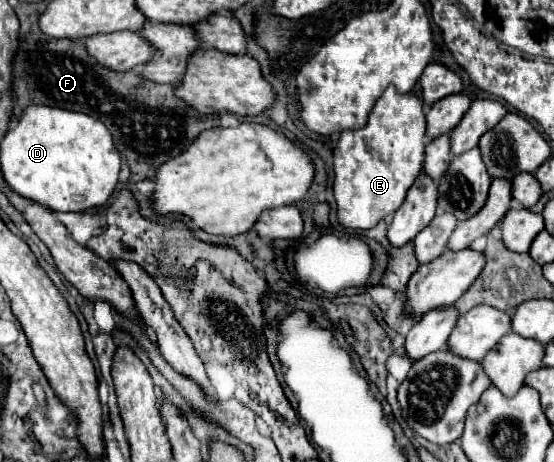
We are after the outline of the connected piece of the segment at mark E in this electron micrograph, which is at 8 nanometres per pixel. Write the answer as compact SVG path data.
M387 88L373 106L365 128L345 130L333 148L337 222L343 228L369 230L379 220L395 214L423 170L425 142L423 102L413 94L399 94L395 88Z

